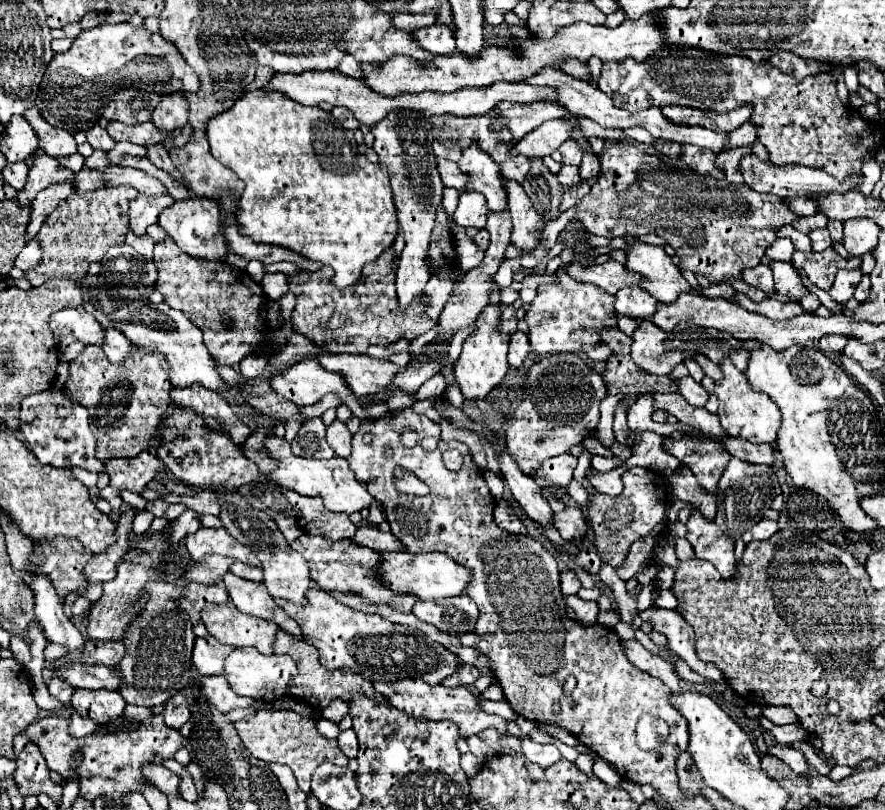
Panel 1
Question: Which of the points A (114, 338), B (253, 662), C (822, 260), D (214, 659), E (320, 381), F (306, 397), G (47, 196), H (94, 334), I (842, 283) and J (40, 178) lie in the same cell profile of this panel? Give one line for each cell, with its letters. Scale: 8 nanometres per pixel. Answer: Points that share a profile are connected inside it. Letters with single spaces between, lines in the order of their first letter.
A
B
C
D
E F
G
H
I
J

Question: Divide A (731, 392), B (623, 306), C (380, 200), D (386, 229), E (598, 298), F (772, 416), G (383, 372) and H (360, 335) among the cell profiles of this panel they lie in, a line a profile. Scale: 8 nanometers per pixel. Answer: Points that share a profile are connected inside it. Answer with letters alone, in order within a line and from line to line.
A F
B
C D
E
G
H

